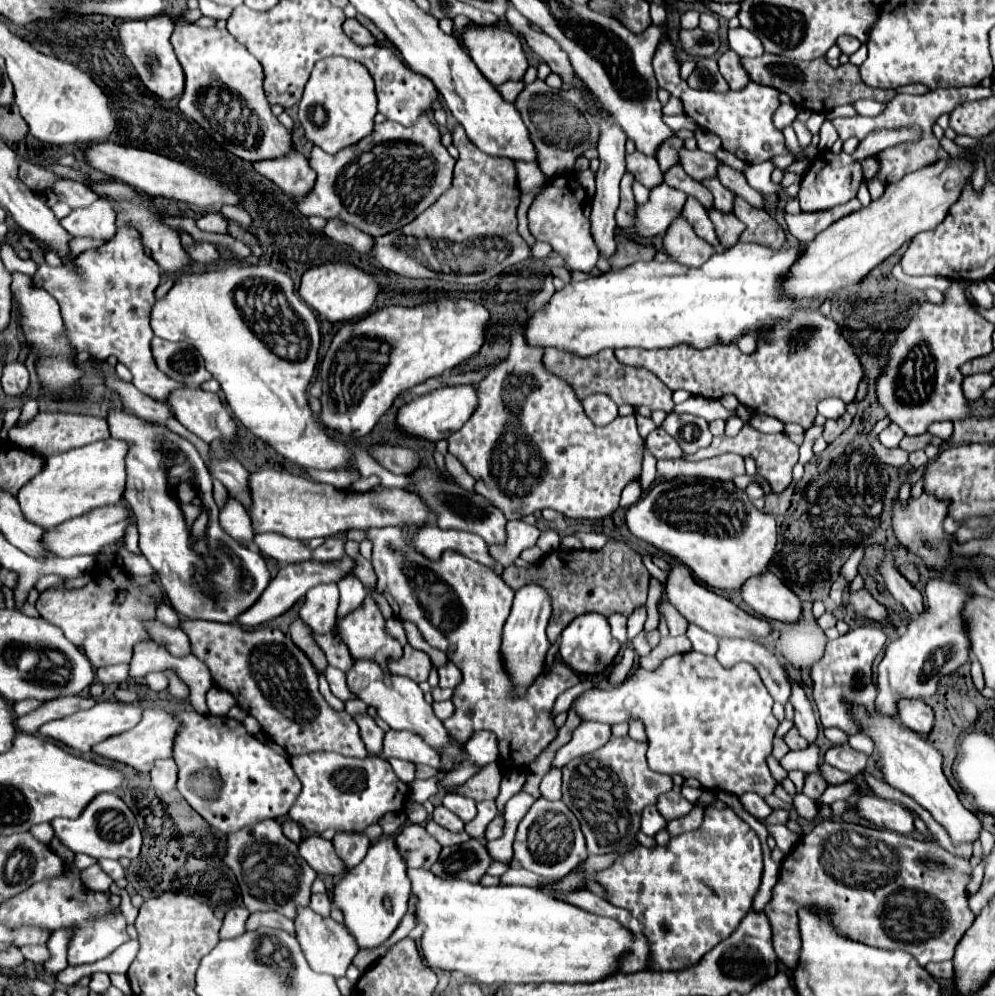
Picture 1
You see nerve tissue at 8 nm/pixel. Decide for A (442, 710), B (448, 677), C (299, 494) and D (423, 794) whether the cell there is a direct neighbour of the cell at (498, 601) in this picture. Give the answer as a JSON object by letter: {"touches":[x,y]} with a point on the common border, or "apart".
{"A":{"touches":[454,710]},"B":{"touches":[460,672]},"C":{"touches":[392,525]},"D":{"touches":[452,735]}}

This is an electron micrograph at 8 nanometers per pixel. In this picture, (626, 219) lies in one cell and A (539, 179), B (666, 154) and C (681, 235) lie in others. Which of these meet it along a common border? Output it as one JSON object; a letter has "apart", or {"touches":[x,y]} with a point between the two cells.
{"A":"apart","B":"apart","C":"apart"}

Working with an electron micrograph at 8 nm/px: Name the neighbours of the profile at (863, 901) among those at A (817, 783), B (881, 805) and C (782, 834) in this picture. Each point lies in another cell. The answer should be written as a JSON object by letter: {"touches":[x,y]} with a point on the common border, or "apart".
{"A":"apart","B":{"touches":[889,829]},"C":{"touches":[794,846]}}

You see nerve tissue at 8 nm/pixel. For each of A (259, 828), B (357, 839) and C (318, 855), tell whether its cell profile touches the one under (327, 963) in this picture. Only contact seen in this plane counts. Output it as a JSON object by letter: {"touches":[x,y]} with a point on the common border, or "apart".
{"A":{"touches":[297,908]},"B":"apart","C":"apart"}

